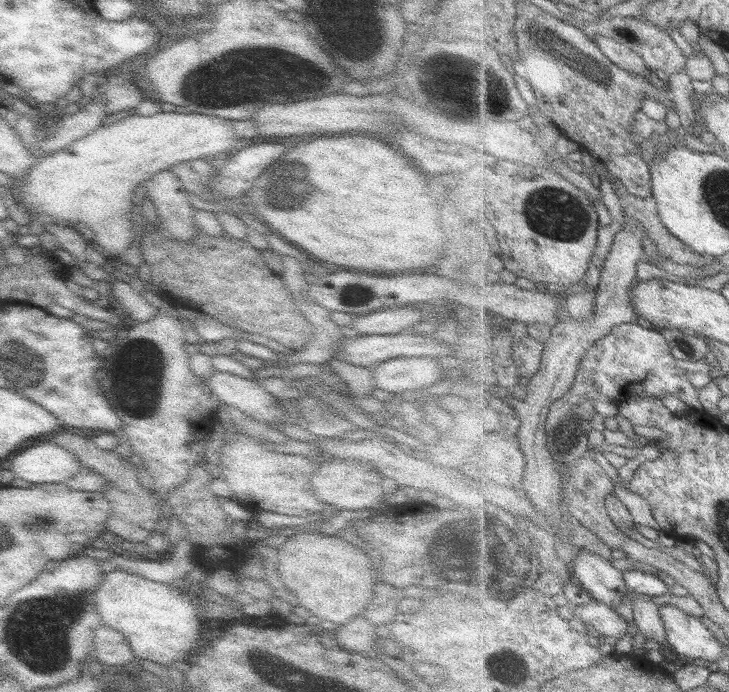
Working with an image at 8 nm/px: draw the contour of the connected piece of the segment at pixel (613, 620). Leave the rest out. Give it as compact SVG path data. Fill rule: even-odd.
M593 599L590 604L573 607L575 618L586 624L592 632L612 638L626 638L630 634L630 624L611 606Z

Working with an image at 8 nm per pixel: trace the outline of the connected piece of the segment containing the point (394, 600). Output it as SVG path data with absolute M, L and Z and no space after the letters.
M378 582L376 592L374 592L374 600L364 610L364 616L376 626L392 622L398 612L398 604L400 604L402 596L404 594L400 588L386 584L386 582Z

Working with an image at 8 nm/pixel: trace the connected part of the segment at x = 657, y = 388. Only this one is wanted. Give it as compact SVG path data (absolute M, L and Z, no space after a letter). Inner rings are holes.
M637 322L621 324L613 329L608 336L598 340L589 350L580 366L593 374L595 383L604 396L603 399L620 405L638 395L662 399L666 392L670 392L689 407L704 410L702 401L699 399L700 389L690 382L686 370L672 354L673 342L665 331L644 328Z

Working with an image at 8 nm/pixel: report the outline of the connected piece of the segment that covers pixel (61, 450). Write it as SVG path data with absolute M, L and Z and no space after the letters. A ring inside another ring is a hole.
M54 442L32 446L13 456L16 458L12 458L10 468L15 476L32 484L66 483L82 470L76 454Z

